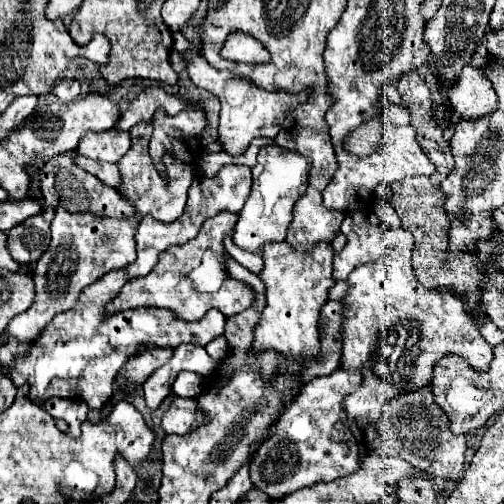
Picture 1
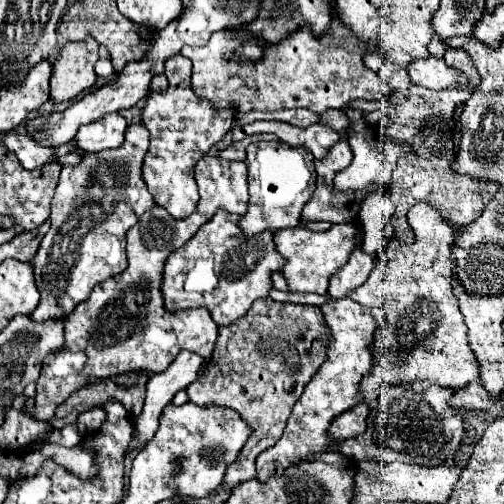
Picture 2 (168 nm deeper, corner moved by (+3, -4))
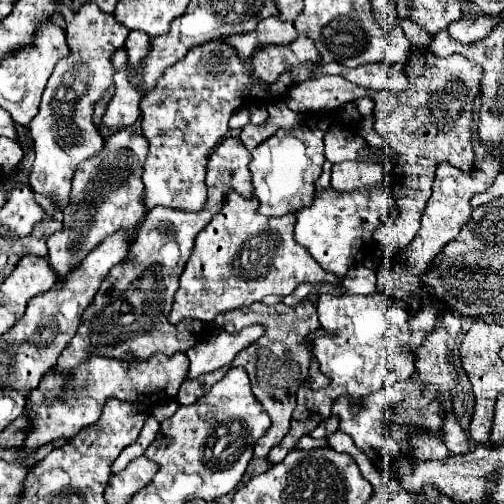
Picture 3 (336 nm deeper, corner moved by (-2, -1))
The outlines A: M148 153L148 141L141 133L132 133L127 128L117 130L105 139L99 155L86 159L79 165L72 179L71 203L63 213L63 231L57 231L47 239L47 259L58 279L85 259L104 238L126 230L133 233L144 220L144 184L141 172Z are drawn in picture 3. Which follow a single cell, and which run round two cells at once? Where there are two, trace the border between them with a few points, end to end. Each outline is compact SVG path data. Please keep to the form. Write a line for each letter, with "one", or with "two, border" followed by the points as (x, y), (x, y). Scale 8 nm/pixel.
A: one

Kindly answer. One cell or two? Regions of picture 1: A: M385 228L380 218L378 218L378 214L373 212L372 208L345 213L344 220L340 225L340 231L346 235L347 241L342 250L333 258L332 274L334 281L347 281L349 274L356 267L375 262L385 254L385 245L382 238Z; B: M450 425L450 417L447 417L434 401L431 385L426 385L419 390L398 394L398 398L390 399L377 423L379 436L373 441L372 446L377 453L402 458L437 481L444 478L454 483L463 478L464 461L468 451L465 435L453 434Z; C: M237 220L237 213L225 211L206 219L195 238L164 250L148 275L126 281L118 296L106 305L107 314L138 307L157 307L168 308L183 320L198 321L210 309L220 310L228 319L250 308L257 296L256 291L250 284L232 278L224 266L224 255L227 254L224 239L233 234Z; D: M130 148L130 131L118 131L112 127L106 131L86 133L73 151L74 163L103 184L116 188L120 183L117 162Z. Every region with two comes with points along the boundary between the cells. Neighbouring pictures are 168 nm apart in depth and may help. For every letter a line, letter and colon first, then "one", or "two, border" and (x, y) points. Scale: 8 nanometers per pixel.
A: one
B: one
C: one
D: two, border (77, 149), (83, 156), (116, 163)

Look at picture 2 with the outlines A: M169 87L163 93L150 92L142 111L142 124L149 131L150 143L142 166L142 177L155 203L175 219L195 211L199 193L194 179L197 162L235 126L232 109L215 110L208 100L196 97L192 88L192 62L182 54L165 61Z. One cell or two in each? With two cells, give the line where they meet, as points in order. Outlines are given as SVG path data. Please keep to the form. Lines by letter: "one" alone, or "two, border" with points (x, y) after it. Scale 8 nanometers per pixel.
A: one

